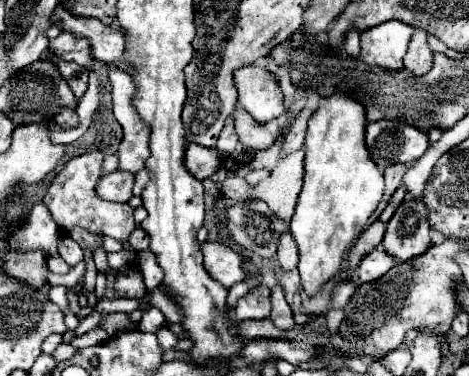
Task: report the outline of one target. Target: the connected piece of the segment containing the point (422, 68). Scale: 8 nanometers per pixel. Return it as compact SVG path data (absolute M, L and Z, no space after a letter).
M418 29L412 35L408 53L404 57L404 67L410 69L414 75L426 75L432 69L432 61L434 61L434 53L428 45L428 31Z

